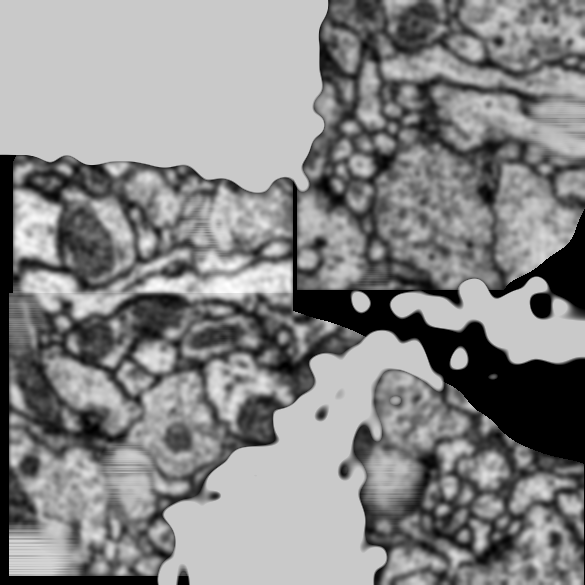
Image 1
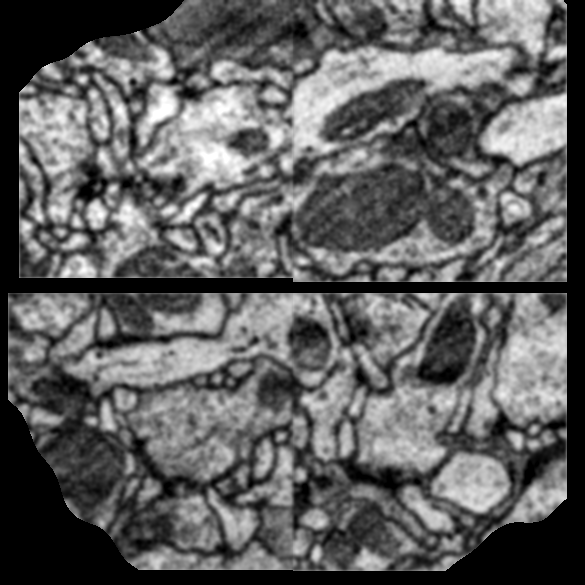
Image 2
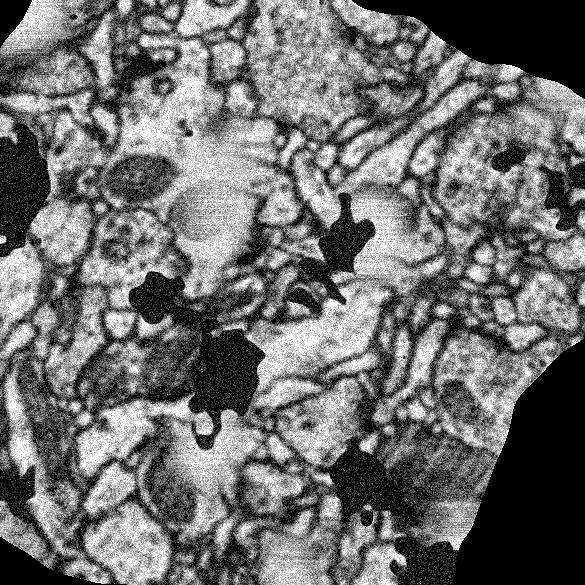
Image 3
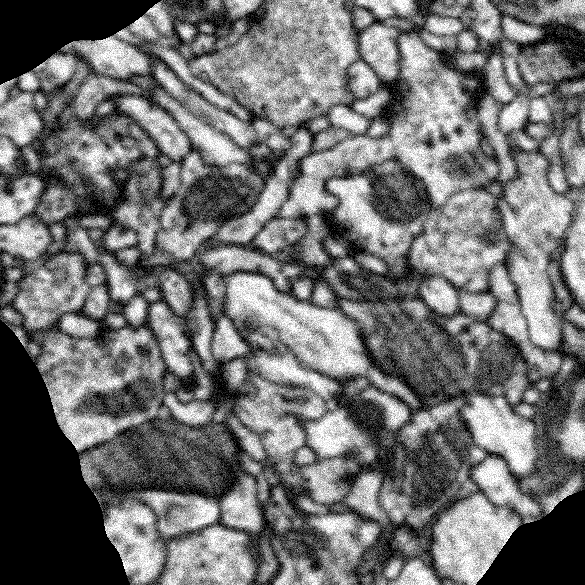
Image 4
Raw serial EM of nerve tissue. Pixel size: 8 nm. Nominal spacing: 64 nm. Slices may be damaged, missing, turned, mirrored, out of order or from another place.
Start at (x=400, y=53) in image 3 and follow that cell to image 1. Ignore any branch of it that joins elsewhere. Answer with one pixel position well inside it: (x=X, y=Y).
(x=531, y=155)

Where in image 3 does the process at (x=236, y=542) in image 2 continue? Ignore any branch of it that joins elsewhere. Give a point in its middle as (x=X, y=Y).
(x=199, y=15)

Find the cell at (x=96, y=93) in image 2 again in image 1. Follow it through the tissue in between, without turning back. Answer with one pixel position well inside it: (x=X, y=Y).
(x=450, y=485)

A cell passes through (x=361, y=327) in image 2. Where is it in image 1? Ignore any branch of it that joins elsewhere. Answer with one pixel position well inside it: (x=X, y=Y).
(x=178, y=429)

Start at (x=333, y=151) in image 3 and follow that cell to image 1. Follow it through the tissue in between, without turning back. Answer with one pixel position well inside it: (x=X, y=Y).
(x=392, y=110)

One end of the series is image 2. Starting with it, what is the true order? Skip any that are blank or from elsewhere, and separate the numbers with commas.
2, 4, 3, 1

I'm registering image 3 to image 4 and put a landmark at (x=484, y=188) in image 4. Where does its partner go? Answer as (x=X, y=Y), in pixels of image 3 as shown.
(x=119, y=202)

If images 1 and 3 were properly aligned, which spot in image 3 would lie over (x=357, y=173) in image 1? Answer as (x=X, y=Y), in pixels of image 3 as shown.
(x=255, y=127)

